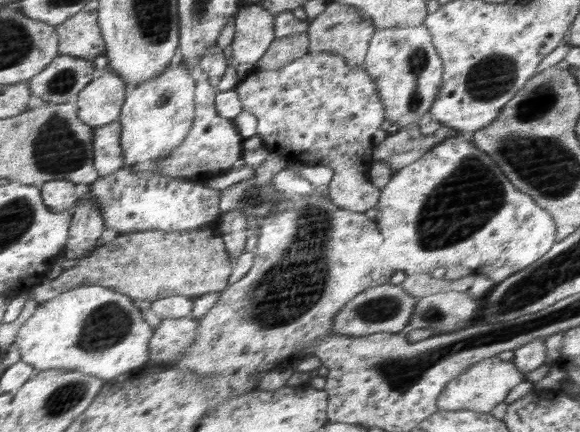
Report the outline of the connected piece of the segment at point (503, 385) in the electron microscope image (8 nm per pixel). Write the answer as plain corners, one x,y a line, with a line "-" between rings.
502,356
488,357
483,361
470,365
468,369
464,369
458,377
447,384
442,395
438,398
438,410
471,409
477,412
489,413
495,405
505,401
512,387
516,387
522,381
526,381
524,373
510,359

